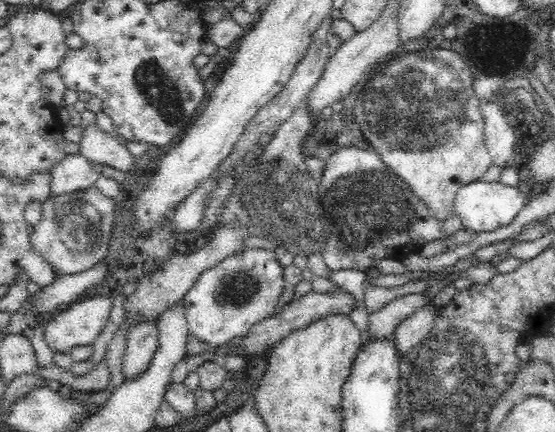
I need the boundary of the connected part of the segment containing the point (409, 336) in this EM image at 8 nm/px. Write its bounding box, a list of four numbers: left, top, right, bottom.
[391,302,437,358]

